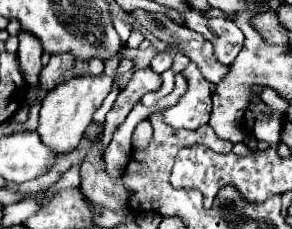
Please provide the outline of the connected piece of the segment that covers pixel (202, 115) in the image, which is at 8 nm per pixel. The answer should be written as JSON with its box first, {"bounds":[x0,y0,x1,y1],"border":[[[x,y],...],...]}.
{"bounds":[163,63,211,129],"border":[[[189,63],[183,71],[183,77],[187,81],[187,91],[185,95],[169,109],[165,109],[163,113],[163,121],[175,129],[197,129],[199,125],[207,123],[211,117],[211,83],[205,81],[199,73],[199,69],[195,67],[195,63]]]}

